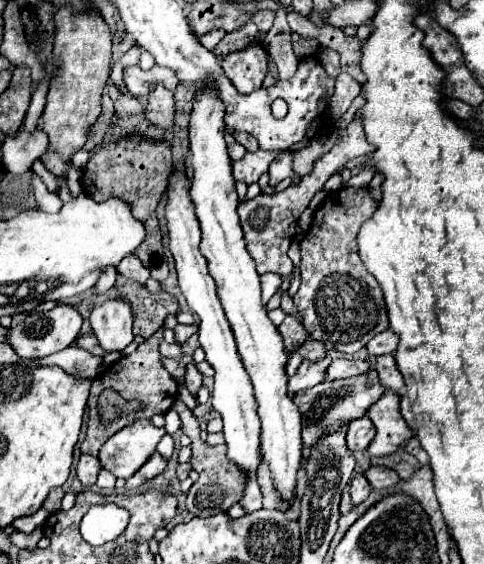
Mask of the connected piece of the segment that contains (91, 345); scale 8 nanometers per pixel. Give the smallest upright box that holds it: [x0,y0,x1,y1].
[75,333,105,355]

